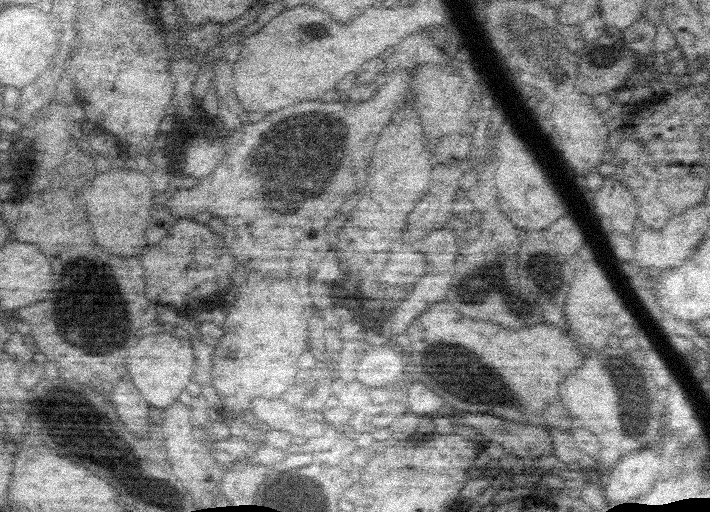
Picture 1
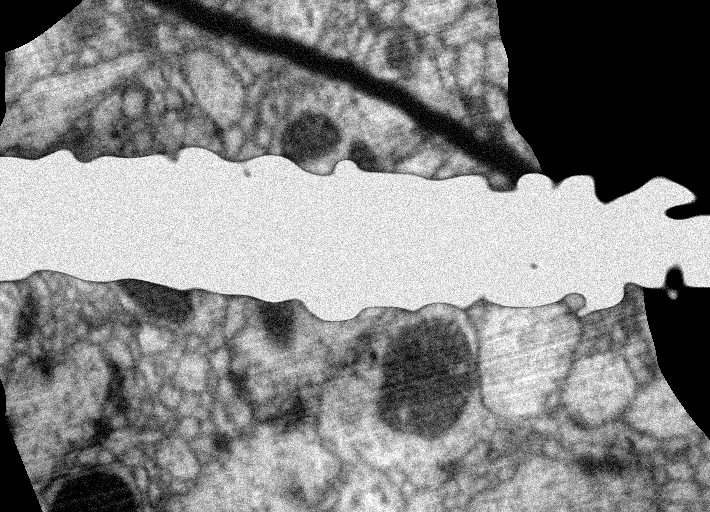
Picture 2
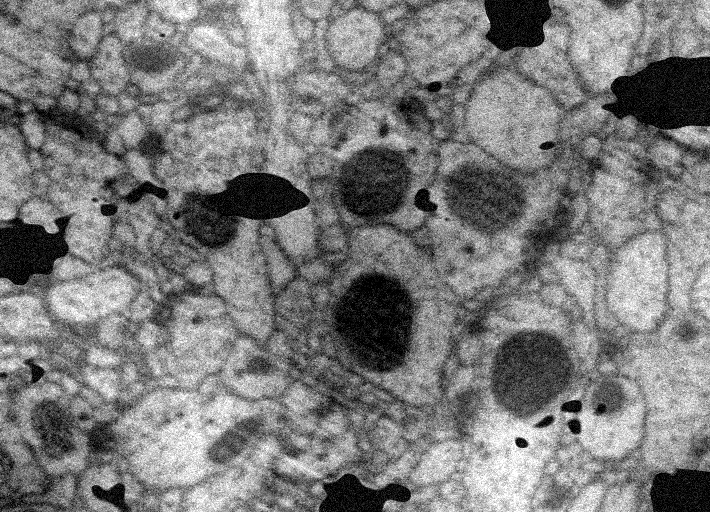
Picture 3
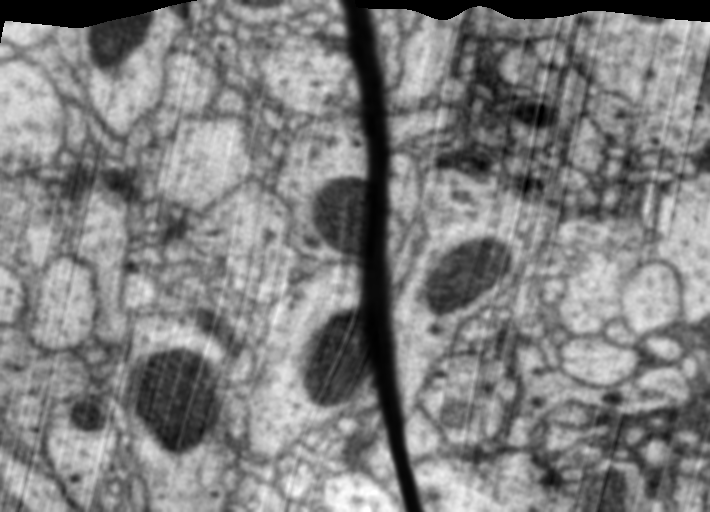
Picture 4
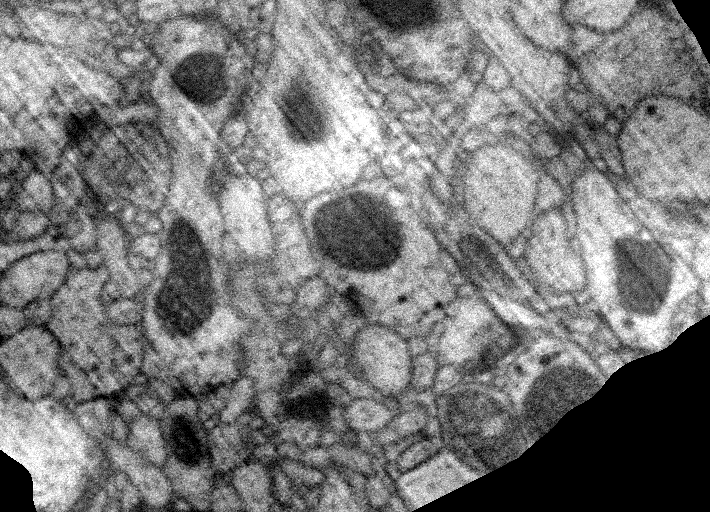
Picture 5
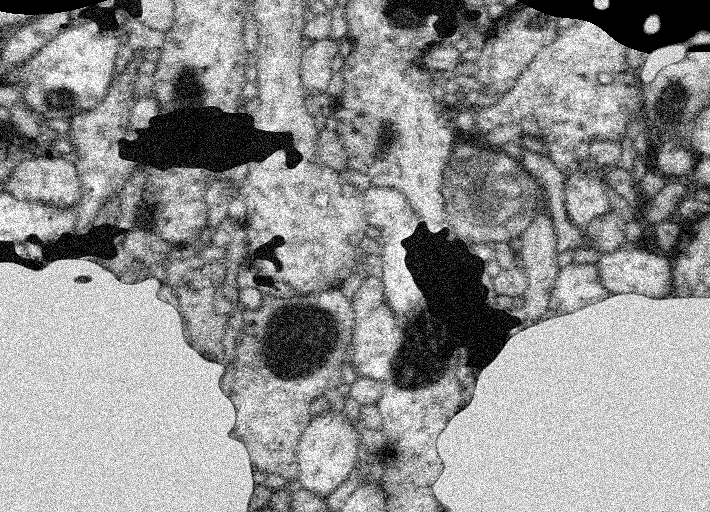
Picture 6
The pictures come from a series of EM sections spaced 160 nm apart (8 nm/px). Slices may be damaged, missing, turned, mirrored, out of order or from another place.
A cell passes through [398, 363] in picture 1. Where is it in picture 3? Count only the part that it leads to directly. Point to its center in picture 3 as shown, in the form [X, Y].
[390, 434]

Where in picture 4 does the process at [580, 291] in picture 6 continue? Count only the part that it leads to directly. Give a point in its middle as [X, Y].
[607, 242]

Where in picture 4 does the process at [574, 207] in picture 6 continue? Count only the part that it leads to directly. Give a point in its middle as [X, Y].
[558, 438]

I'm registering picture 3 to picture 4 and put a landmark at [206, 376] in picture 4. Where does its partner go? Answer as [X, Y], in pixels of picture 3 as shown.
[501, 358]

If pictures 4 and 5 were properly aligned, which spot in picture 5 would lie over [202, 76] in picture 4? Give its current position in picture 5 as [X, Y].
[555, 289]

